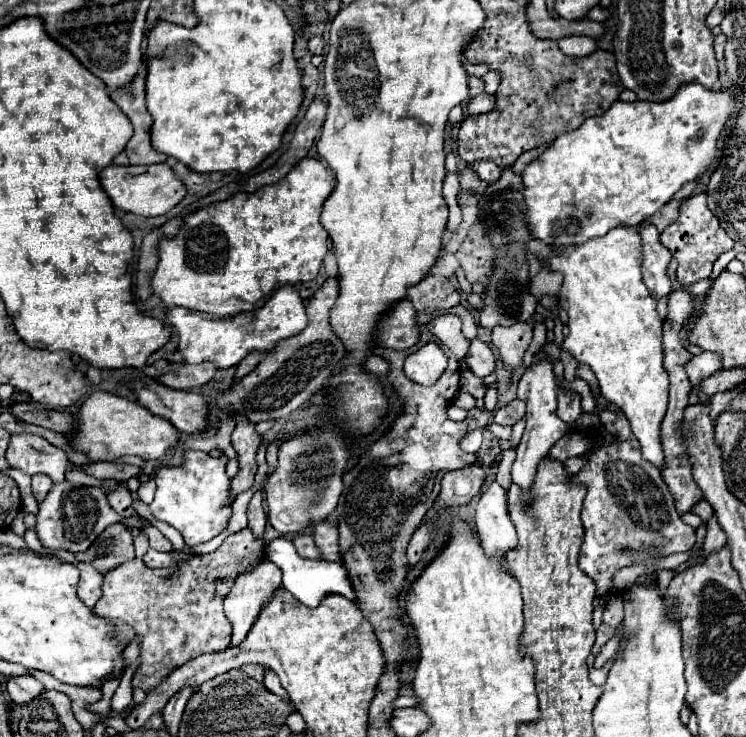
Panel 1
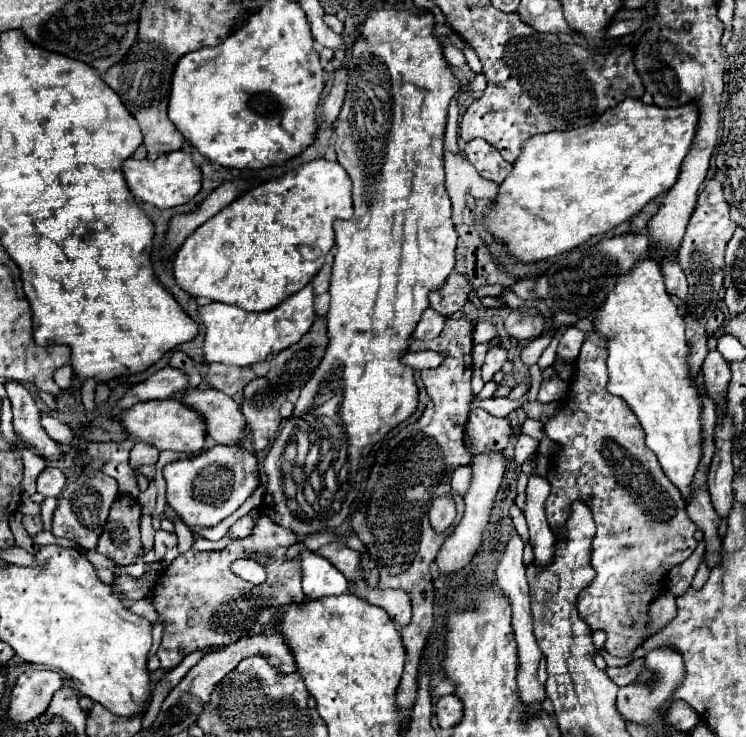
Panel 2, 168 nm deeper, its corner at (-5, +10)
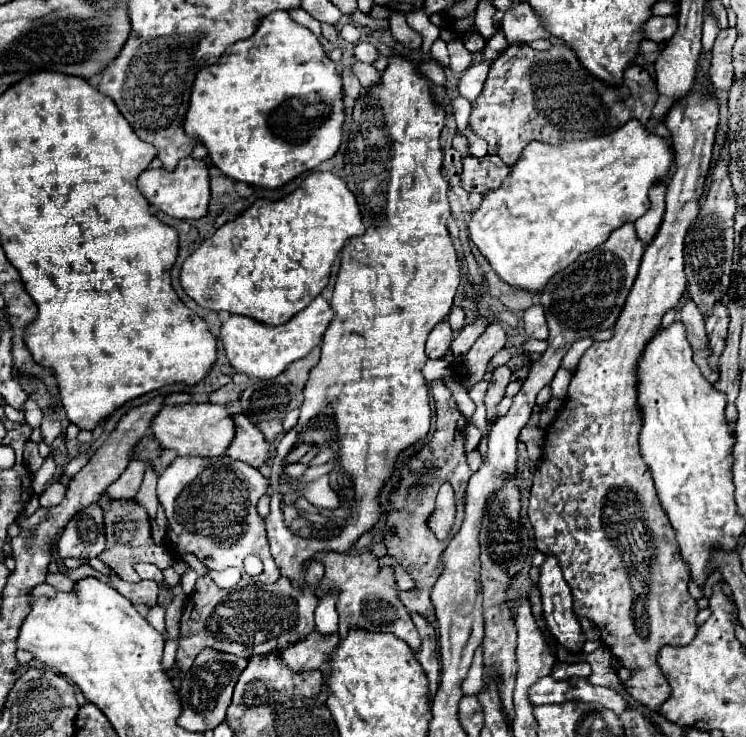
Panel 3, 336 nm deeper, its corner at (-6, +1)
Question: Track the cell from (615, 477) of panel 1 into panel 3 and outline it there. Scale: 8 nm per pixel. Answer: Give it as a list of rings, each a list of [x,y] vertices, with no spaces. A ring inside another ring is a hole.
[[[711,52],[699,54],[697,78],[691,92],[675,100],[663,118],[663,124],[669,128],[673,138],[677,166],[667,184],[667,208],[663,222],[653,236],[653,242],[645,248],[639,274],[613,326],[611,340],[593,342],[571,378],[563,416],[559,416],[559,420],[547,428],[541,466],[535,472],[529,496],[529,520],[535,530],[535,546],[543,554],[557,556],[563,578],[573,594],[575,616],[589,618],[601,630],[603,644],[611,650],[613,656],[619,658],[621,666],[633,670],[631,678],[625,682],[627,692],[637,702],[649,706],[655,712],[659,710],[657,706],[663,702],[663,698],[667,698],[671,692],[665,676],[657,666],[657,652],[665,644],[685,646],[693,640],[697,632],[695,616],[699,608],[695,598],[691,598],[687,592],[689,566],[681,558],[675,528],[671,526],[667,512],[655,494],[651,470],[647,470],[647,464],[639,454],[641,416],[637,410],[635,362],[639,360],[647,340],[651,340],[657,332],[663,314],[679,304],[687,288],[683,272],[683,238],[699,214],[699,198],[703,196],[705,178],[711,166],[715,132],[719,126],[719,100],[711,90],[709,58]]]

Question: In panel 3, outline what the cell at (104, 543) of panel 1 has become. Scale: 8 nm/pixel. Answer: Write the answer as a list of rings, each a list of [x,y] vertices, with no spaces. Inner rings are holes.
[[[107,494],[101,496],[101,508],[105,512],[105,530],[107,530],[107,548],[101,552],[101,560],[123,580],[139,582],[139,574],[135,572],[137,562],[151,562],[159,570],[165,570],[173,564],[173,556],[167,556],[165,546],[157,546],[151,540],[151,526],[149,516],[141,504],[135,500],[111,500]]]

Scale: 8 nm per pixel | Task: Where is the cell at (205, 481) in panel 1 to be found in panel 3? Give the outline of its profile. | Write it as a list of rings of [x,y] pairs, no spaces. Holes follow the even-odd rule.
[[[187,456],[175,458],[159,476],[157,496],[165,508],[169,530],[167,546],[179,554],[193,552],[203,564],[213,570],[239,568],[243,572],[243,560],[255,554],[263,560],[261,580],[273,584],[279,578],[279,568],[271,558],[263,518],[255,512],[257,500],[267,492],[265,476],[245,462],[221,458]]]

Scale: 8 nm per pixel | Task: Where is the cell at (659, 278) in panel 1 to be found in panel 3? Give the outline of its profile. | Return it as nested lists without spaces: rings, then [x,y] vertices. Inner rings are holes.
[[[687,300],[687,302],[683,304],[679,316],[681,316],[681,322],[685,324],[687,340],[689,340],[691,348],[693,348],[693,360],[695,360],[695,364],[699,366],[701,374],[703,374],[711,384],[717,382],[719,372],[711,370],[709,364],[707,364],[707,356],[709,356],[707,352],[709,352],[709,350],[707,350],[707,336],[705,336],[705,320],[703,320],[701,312],[697,310],[695,302],[693,302],[693,300]]]

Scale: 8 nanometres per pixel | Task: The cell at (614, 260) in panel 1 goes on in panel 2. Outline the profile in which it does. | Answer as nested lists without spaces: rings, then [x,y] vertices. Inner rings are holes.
[[[640,259],[630,273],[618,279],[616,289],[610,291],[608,301],[602,305],[598,317],[594,319],[594,329],[608,337],[610,393],[622,397],[628,403],[646,433],[646,447],[654,451],[666,477],[680,489],[682,499],[690,501],[694,475],[698,471],[698,465],[702,463],[702,395],[696,387],[696,381],[690,377],[690,365],[686,361],[690,347],[684,335],[684,319],[666,293],[662,271],[654,259]]]

